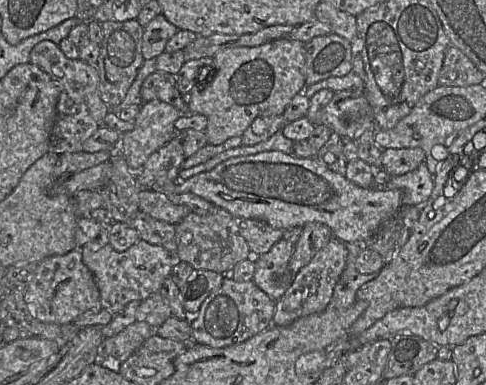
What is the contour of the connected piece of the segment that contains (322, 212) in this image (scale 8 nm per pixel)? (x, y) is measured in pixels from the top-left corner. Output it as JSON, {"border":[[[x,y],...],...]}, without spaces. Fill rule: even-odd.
{"border":[[[265,151],[228,159],[212,170],[178,180],[177,193],[192,193],[221,207],[237,218],[263,221],[275,229],[287,230],[315,222],[327,225],[335,238],[344,243],[369,242],[379,228],[403,207],[401,190],[383,187],[360,187],[346,176],[321,165],[317,158],[301,158],[282,151]]]}

